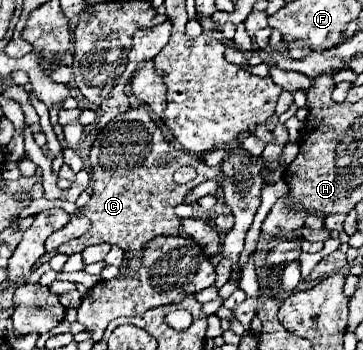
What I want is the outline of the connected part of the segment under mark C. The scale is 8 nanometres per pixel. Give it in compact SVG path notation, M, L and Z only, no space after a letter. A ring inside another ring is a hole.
M137 106L131 108L127 112L117 114L111 122L107 122L101 132L97 134L91 152L89 152L89 162L91 162L91 186L93 186L93 194L91 200L87 202L87 206L83 206L79 210L79 214L85 214L91 220L91 228L87 234L83 234L81 238L75 238L73 242L61 244L57 248L57 252L63 254L75 254L75 252L83 252L83 248L91 246L91 244L99 244L99 242L107 242L111 246L119 246L125 252L129 252L129 270L137 272L141 266L141 254L147 246L147 242L151 242L155 236L169 236L169 226L181 226L177 214L175 214L175 206L183 204L187 194L191 192L197 184L209 180L209 178L219 178L221 176L221 168L219 166L207 166L205 160L199 156L185 150L173 150L163 134L161 128L151 120L147 106ZM191 164L197 168L197 176L193 182L179 185L173 182L173 172L179 166Z

